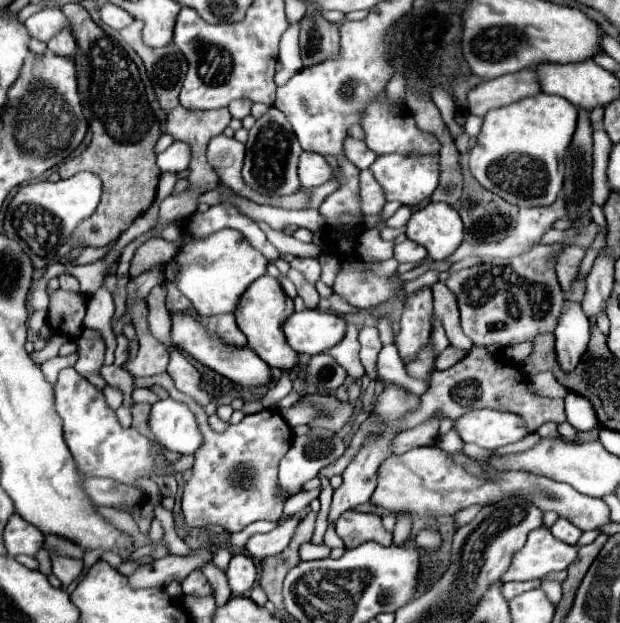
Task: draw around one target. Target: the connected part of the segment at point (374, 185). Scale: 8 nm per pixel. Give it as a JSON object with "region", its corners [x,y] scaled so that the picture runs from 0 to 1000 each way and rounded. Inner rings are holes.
{"region":[[[597,273],[581,276],[581,311],[584,311],[584,340],[587,343],[610,343],[623,327],[616,299],[603,289]]]}

